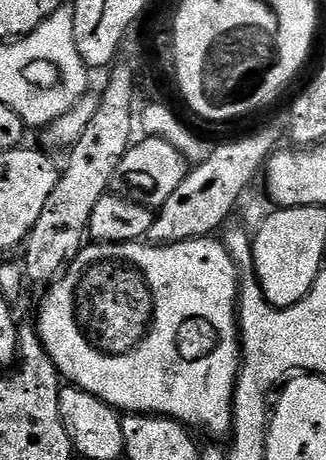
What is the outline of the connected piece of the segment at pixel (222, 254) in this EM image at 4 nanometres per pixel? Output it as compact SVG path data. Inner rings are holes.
M214 237L194 238L185 242L175 242L171 246L152 244L147 240L137 242L97 242L84 245L71 265L62 275L46 287L47 295L39 306L39 322L37 329L39 339L59 369L60 379L70 385L81 388L101 400L127 414L149 414L161 418L171 418L182 422L192 431L204 430L212 434L212 439L223 440L230 435L231 421L235 411L235 381L239 379L241 365L241 339L239 337L239 287L241 271L231 259L222 241L214 242Z

